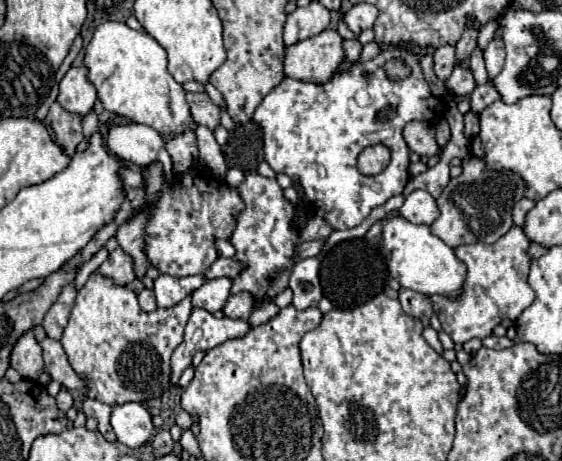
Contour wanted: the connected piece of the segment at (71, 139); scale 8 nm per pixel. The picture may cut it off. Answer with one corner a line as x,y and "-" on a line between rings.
54,101
44,123
46,123
48,127
52,127
52,131
56,133
56,141
62,145
62,149
64,149
68,155
74,155
76,145
78,145
80,141
84,141
82,117
80,117
78,113
66,111
58,101

